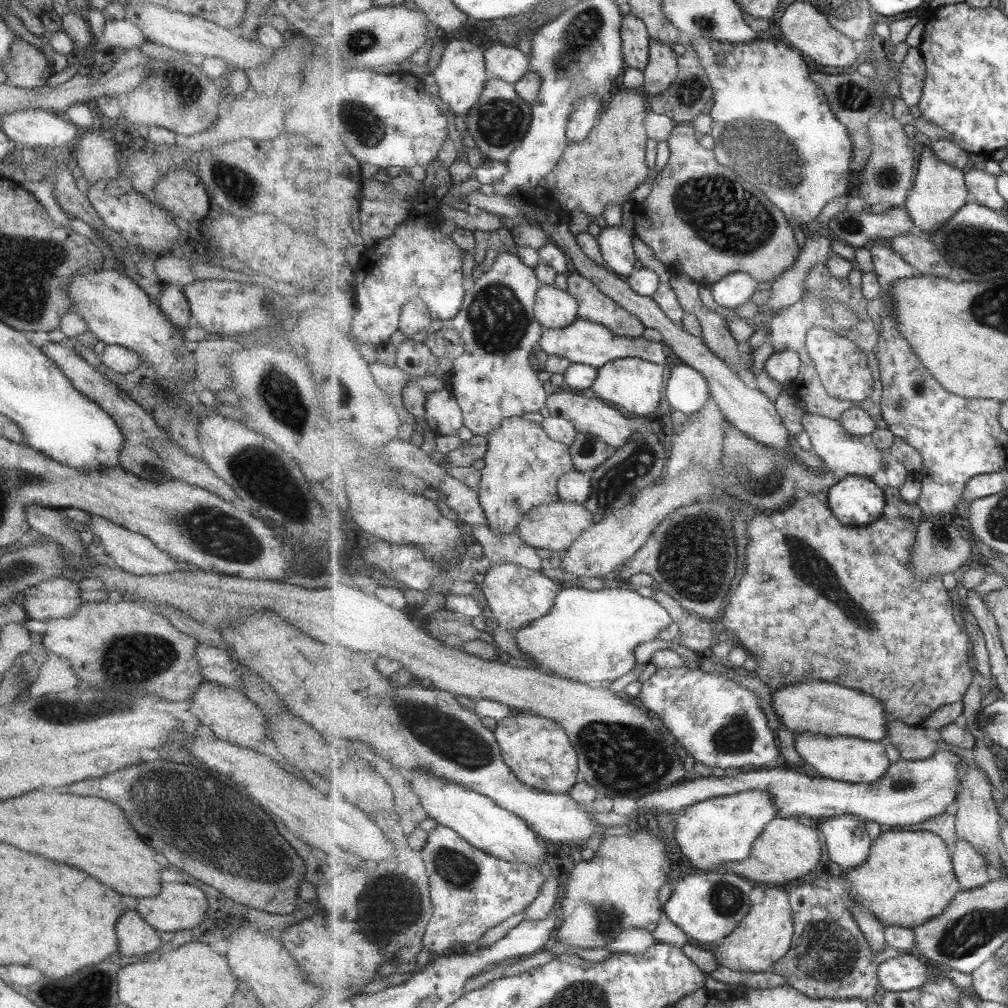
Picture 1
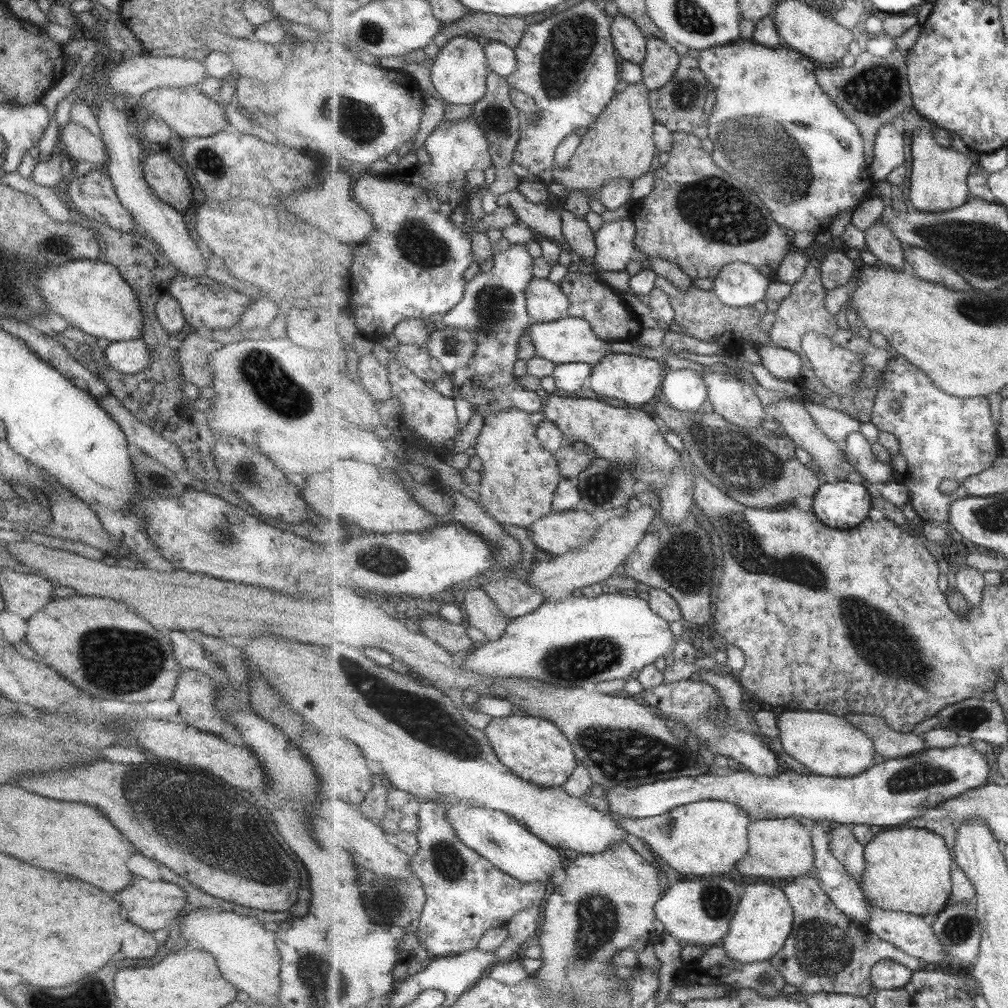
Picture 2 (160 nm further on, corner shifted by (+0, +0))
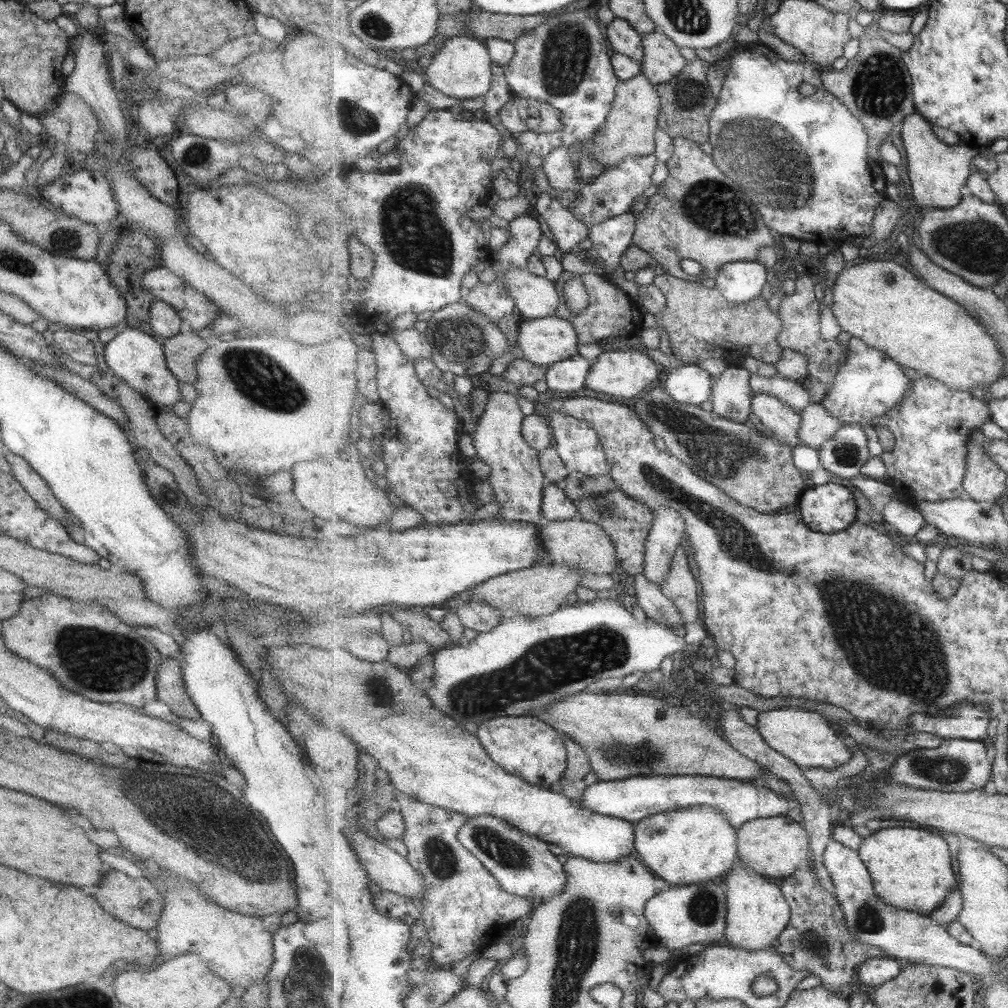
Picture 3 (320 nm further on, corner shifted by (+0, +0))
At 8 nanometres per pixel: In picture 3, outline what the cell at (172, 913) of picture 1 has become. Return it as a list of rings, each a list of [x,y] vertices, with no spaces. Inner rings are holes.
[[[113,869],[104,872],[102,879],[96,884],[92,896],[107,914],[133,928],[141,928],[141,930],[154,928],[164,903],[159,887],[153,881],[151,882],[144,877],[131,879],[124,873]]]

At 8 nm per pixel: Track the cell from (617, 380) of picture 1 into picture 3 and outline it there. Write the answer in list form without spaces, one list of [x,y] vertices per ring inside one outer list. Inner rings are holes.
[[[616,345],[613,351],[602,352],[592,367],[586,382],[591,390],[611,394],[623,398],[635,398],[645,392],[649,384],[659,376],[659,368],[651,358],[639,351],[629,347],[621,348]]]

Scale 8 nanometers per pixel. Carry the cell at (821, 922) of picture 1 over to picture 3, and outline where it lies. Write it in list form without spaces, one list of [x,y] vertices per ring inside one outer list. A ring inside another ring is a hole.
[[[811,863],[797,869],[790,877],[784,878],[780,887],[790,904],[792,917],[787,928],[773,943],[773,947],[795,970],[809,970],[821,979],[823,987],[832,991],[843,990],[857,987],[858,983],[851,983],[851,980],[853,974],[859,974],[861,964],[873,958],[889,958],[880,946],[865,944],[850,934],[837,897],[822,885]]]

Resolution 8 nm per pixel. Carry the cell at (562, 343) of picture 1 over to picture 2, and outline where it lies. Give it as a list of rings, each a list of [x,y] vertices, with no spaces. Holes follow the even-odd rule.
[[[567,317],[555,322],[535,323],[529,332],[534,344],[535,356],[545,358],[555,364],[567,364],[570,362],[586,362],[587,364],[599,364],[600,360],[609,352],[609,344],[601,340],[592,329],[592,324],[584,318]]]

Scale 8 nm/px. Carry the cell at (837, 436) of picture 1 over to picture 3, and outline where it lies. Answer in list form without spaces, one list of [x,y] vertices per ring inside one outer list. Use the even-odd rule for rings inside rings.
[[[756,393],[751,401],[751,410],[774,433],[777,440],[788,443],[793,448],[801,444],[802,415],[790,408],[786,402],[770,394]]]

